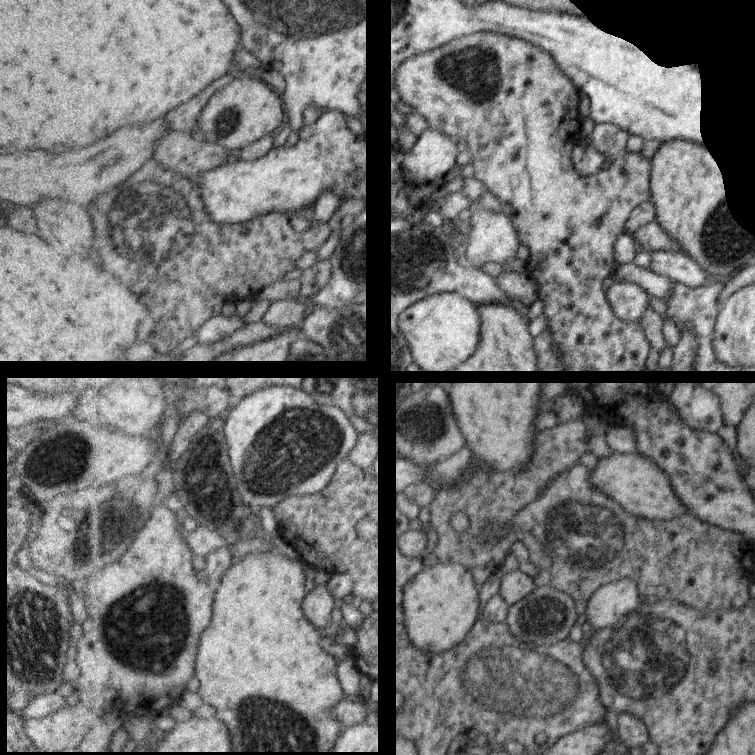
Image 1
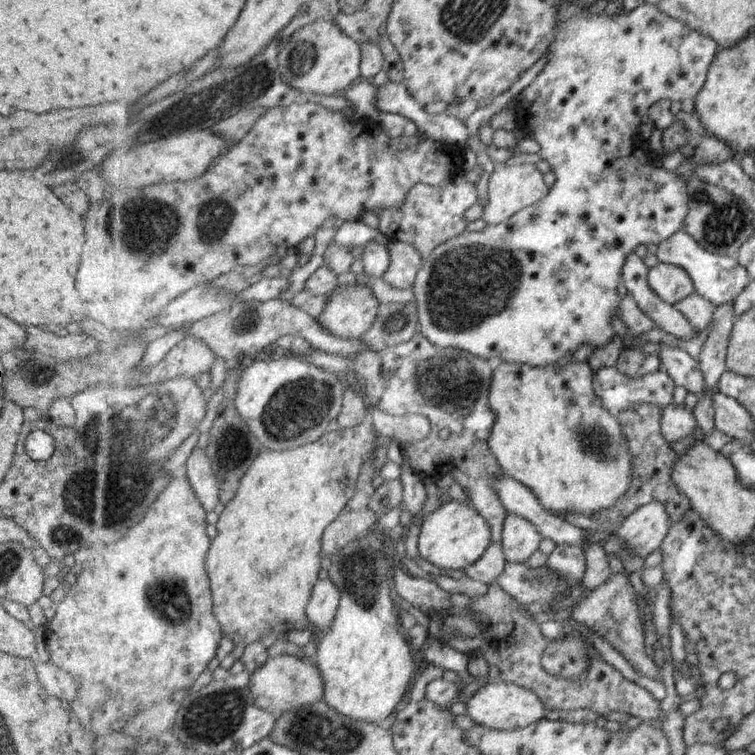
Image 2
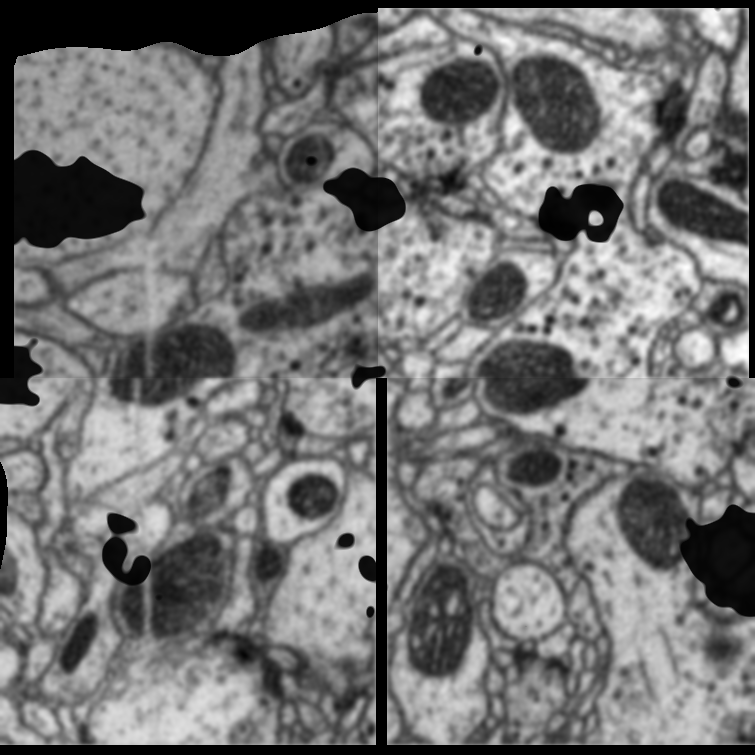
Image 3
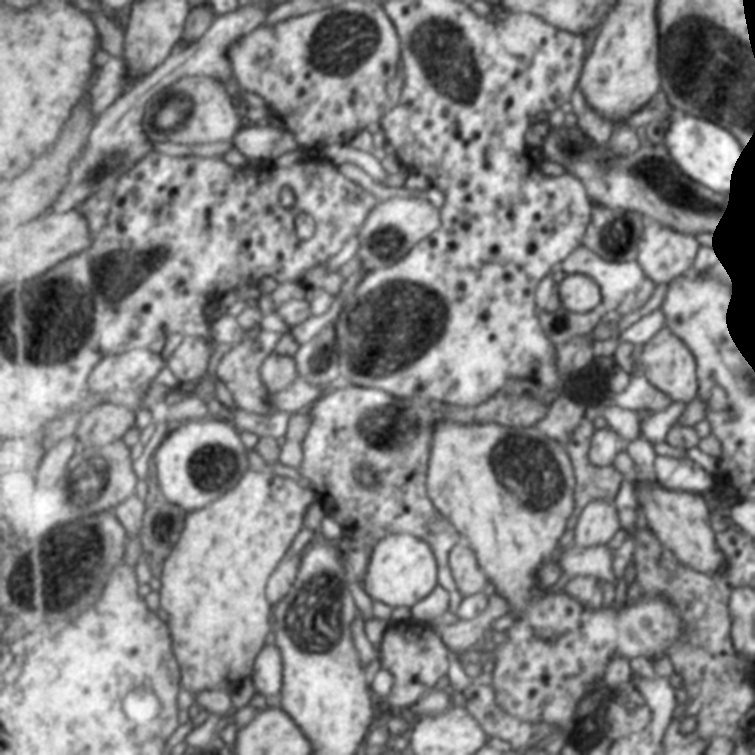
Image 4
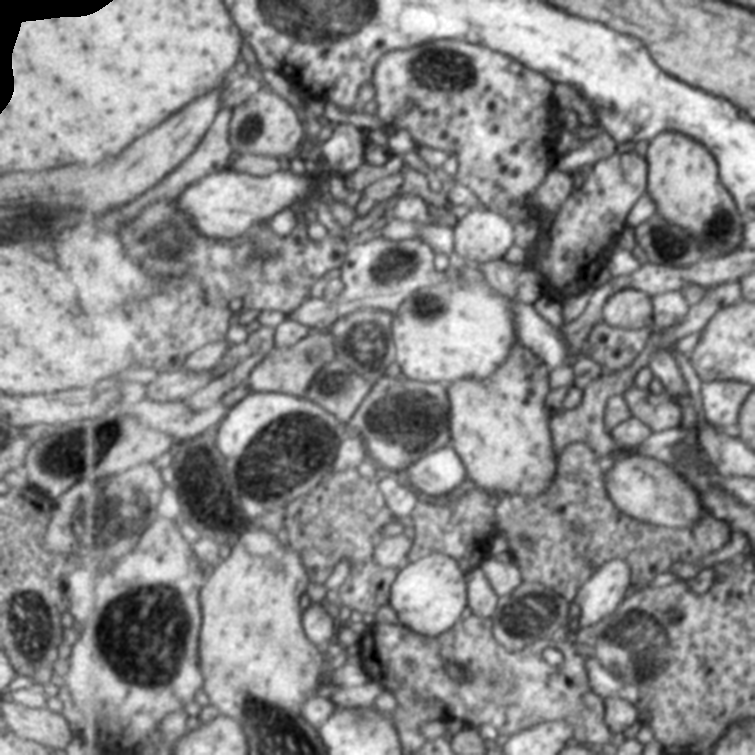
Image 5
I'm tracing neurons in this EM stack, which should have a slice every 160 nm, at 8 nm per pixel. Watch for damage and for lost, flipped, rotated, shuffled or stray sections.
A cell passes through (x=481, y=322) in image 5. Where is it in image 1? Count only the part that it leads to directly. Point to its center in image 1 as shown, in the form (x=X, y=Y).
(x=444, y=331)

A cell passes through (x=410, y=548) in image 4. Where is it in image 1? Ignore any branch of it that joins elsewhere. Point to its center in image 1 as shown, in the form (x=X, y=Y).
(x=442, y=604)

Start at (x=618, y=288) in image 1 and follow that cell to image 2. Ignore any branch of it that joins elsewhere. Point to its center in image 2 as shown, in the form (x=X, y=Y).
(x=671, y=282)

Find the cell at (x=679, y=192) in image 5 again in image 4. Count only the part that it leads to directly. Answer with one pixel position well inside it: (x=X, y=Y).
(x=623, y=73)

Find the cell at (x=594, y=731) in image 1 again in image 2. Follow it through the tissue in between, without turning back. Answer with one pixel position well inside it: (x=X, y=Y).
(x=510, y=707)

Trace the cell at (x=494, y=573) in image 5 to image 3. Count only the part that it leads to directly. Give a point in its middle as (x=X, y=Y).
(x=583, y=612)

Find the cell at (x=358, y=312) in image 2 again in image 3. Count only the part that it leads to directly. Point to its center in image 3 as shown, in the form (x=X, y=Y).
(x=417, y=411)

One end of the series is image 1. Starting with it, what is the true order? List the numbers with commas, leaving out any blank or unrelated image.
1, 5, 2, 4, 3

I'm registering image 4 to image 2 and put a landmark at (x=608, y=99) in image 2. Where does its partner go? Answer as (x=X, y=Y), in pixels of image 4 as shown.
(x=487, y=122)

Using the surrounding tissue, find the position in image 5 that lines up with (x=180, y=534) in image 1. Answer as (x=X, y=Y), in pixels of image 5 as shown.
(x=174, y=538)

